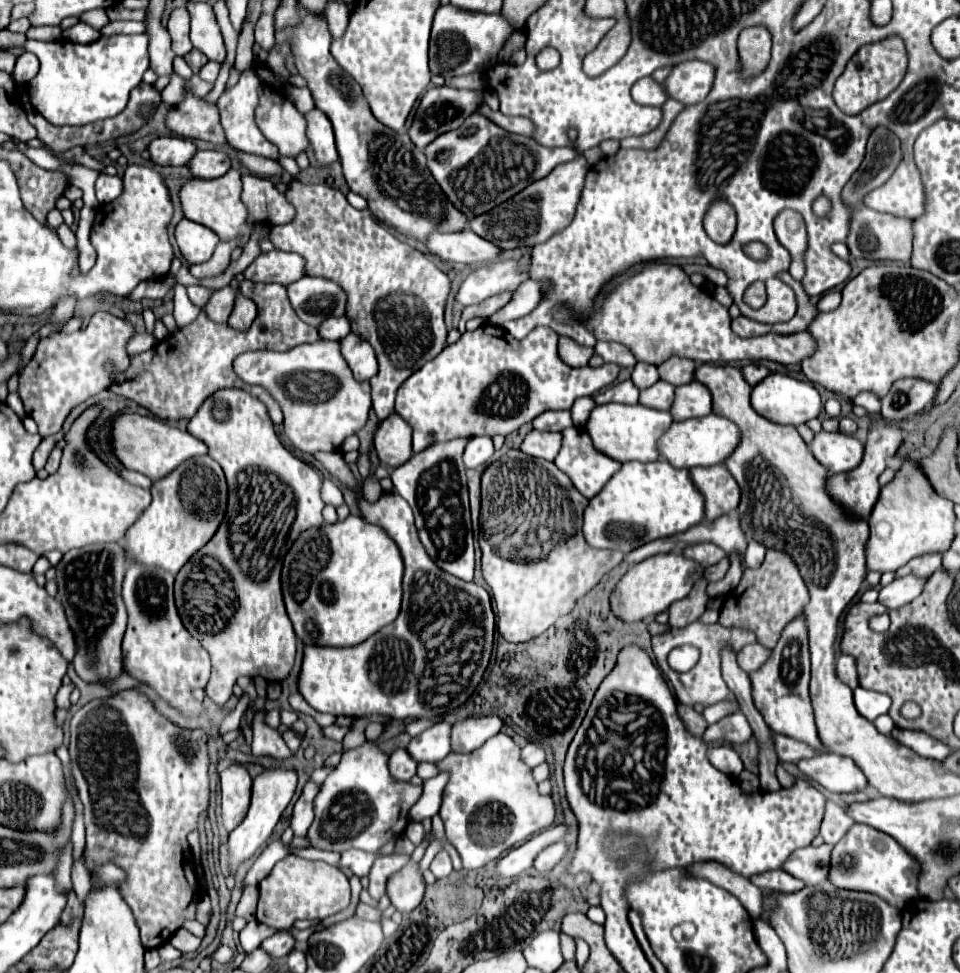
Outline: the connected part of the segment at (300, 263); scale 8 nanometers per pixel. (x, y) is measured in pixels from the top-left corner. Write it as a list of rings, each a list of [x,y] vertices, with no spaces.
[[[272,250],[260,254],[246,270],[244,276],[252,282],[278,282],[278,284],[292,284],[298,278],[306,276],[306,262],[298,254]]]

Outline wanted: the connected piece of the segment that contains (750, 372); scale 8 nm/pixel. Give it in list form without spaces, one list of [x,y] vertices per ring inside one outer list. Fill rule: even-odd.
[[[748,364],[742,368],[742,374],[750,386],[756,386],[760,380],[764,380],[770,374],[770,370],[762,364]]]

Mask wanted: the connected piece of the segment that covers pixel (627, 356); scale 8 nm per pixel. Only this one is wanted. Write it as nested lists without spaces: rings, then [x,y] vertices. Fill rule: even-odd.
[[[598,342],[594,346],[596,354],[604,358],[606,364],[618,364],[620,368],[628,368],[628,366],[634,366],[636,364],[636,358],[632,356],[632,352],[622,346],[622,344],[616,344],[616,342]]]

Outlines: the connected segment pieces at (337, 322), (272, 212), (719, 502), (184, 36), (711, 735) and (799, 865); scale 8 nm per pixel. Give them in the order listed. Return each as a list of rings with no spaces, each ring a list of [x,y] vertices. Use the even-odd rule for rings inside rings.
[[[344,316],[328,318],[320,326],[320,334],[324,340],[342,340],[342,338],[346,338],[346,334],[350,334],[350,322]]]
[[[246,174],[242,182],[244,182],[242,200],[250,210],[250,218],[268,222],[272,226],[294,220],[296,214],[294,206],[290,206],[284,194],[278,192],[278,188],[268,178]]]
[[[724,464],[690,470],[692,482],[706,496],[706,518],[716,520],[738,506],[740,488]]]
[[[176,8],[168,20],[168,32],[172,36],[172,50],[184,56],[192,50],[190,42],[190,14],[186,8]]]
[[[738,710],[726,718],[722,718],[720,722],[708,726],[708,730],[704,732],[704,740],[706,742],[716,742],[716,740],[726,740],[730,744],[740,744],[746,742],[752,736],[752,728],[746,722],[746,716]]]
[[[822,844],[818,848],[814,848],[814,846],[798,848],[784,862],[782,870],[786,870],[788,874],[792,874],[794,878],[804,880],[808,886],[822,884],[824,880],[828,880],[832,848],[834,846],[830,846],[830,844]]]

